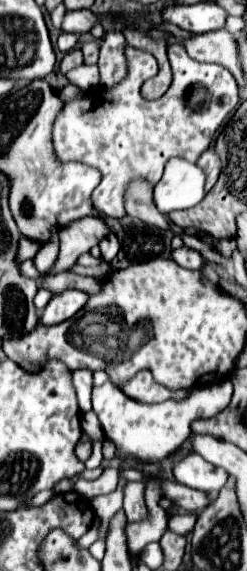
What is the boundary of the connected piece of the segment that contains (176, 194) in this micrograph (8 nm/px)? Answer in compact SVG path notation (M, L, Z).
M171 158L163 178L155 184L155 206L159 212L185 210L199 204L205 196L205 172L183 158Z

